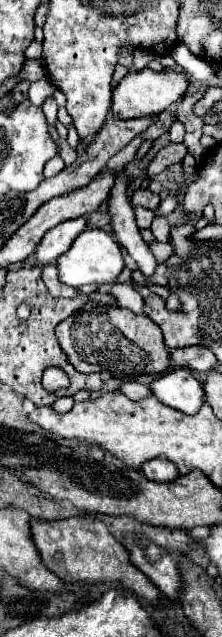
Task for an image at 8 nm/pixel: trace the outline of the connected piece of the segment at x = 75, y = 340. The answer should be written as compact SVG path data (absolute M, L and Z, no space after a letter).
M88 301L78 313L58 323L56 337L76 371L104 375L102 391L118 389L122 383L134 381L140 375L166 373L170 367L170 349L164 345L160 327L150 317L136 315L130 309Z

